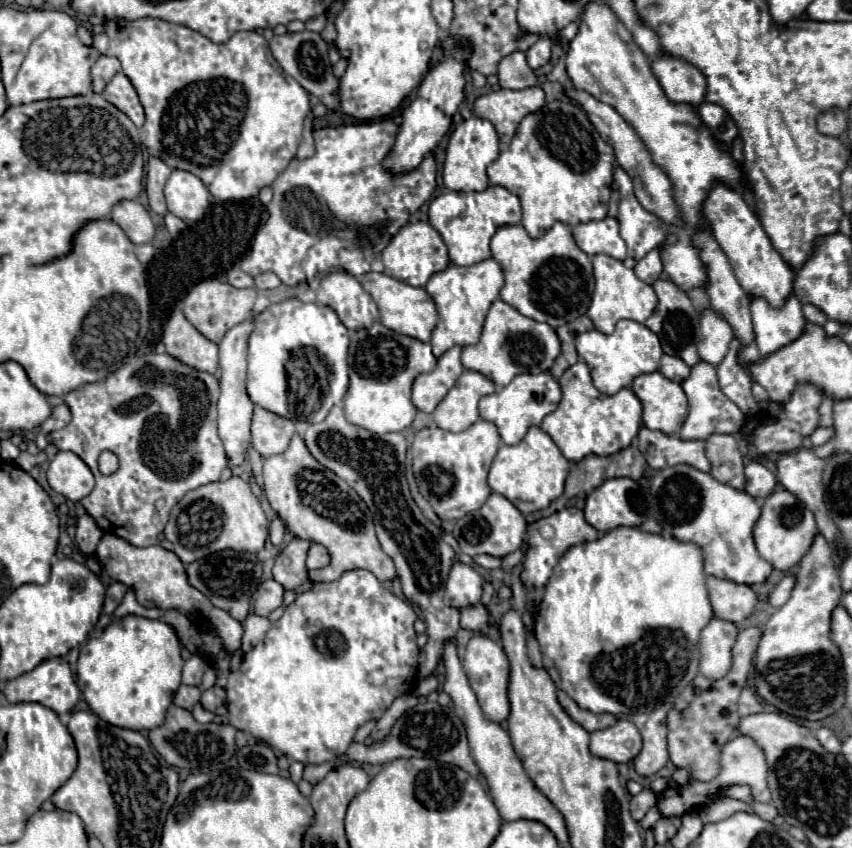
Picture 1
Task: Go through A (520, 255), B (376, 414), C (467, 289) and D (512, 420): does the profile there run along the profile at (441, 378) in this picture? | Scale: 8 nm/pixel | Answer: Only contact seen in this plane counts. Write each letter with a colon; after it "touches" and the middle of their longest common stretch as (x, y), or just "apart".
A: apart
B: touches (413, 383)
C: touches (450, 348)
D: apart

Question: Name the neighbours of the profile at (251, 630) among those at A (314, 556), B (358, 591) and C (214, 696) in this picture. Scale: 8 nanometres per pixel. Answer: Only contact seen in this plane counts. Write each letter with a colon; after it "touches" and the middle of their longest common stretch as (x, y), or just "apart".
A: apart
B: touches (261, 641)
C: apart

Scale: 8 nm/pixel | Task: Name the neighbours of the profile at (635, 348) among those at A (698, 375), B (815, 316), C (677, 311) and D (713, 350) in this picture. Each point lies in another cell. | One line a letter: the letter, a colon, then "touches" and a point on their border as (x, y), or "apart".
A: apart
B: apart
C: touches (656, 335)
D: apart

